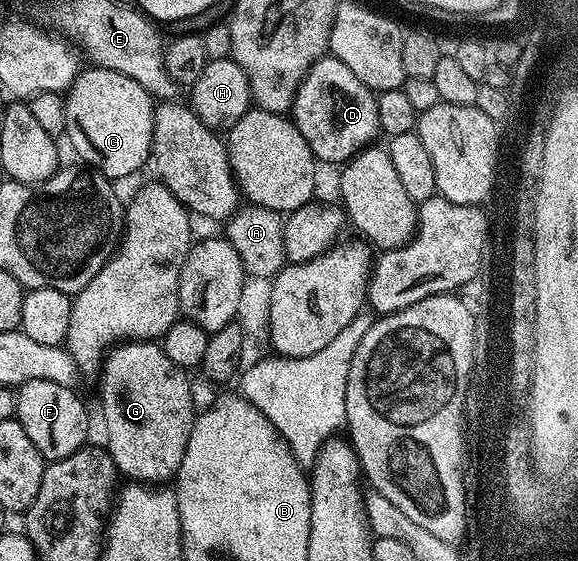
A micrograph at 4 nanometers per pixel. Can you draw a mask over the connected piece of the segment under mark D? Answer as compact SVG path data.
M331 54L322 56L310 68L309 75L297 91L297 99L293 101L291 119L303 134L303 138L307 138L307 146L311 146L318 161L325 163L326 160L329 164L337 164L336 166L344 165L358 152L370 147L376 141L373 139L381 132L376 95L367 86L363 86L363 82L359 82L359 78L355 78L355 74L351 74L351 70L343 66L343 62L339 62Z

